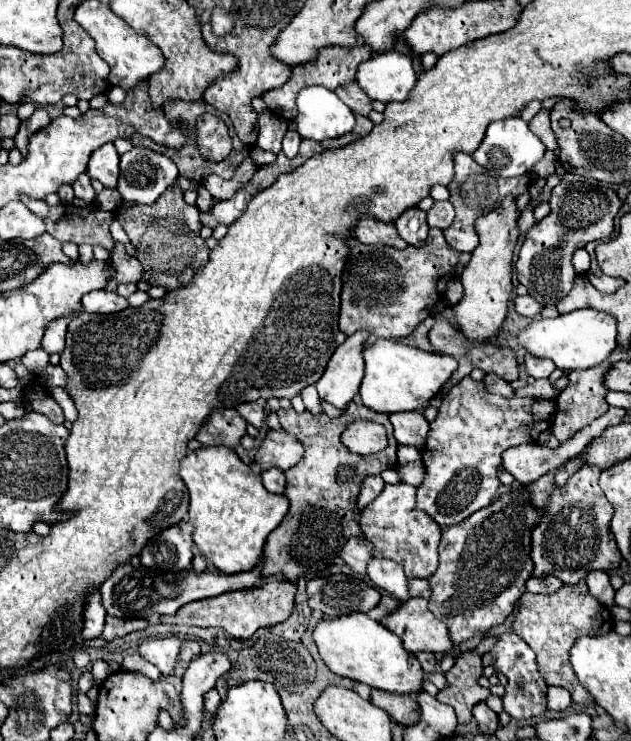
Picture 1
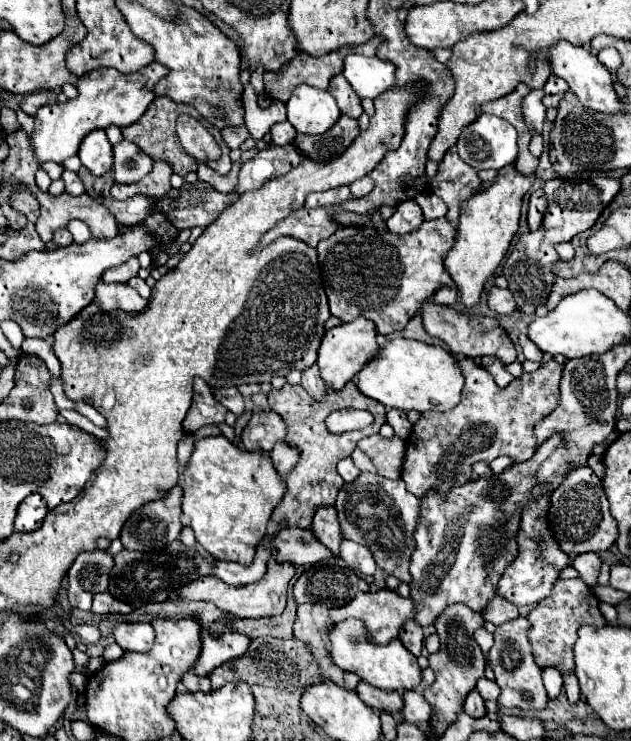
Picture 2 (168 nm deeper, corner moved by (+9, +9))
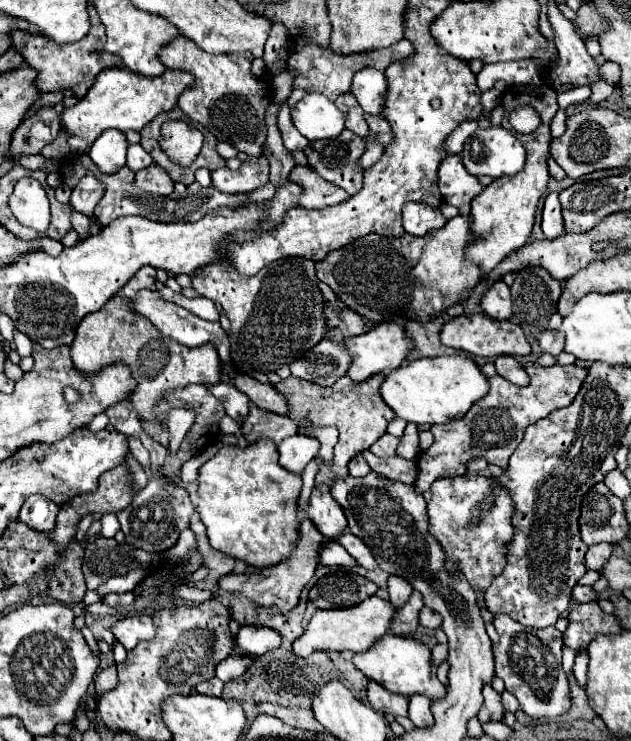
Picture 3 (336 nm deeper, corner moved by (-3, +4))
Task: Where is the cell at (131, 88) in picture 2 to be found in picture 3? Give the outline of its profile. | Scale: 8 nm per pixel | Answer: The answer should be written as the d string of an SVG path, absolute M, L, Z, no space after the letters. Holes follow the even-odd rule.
M124 66L108 68L98 74L96 82L88 90L88 94L78 100L78 104L64 110L62 126L88 140L88 144L92 144L108 128L116 128L120 132L140 132L156 114L170 112L176 106L182 90L190 88L192 84L194 76L180 70L166 70L162 76L146 78L142 74L134 74Z

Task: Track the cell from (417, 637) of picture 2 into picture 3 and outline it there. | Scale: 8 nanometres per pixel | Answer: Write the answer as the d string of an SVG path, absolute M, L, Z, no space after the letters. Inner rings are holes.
M414 590L410 600L404 604L404 608L398 608L394 612L394 618L390 622L390 632L398 634L398 636L412 636L414 630L418 628L418 612L422 610L424 602L420 598L420 594Z

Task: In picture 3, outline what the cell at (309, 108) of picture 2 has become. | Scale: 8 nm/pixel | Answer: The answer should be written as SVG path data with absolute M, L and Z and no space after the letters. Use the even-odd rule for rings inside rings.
M306 94L296 106L292 106L290 114L298 132L310 142L334 138L344 130L344 114L340 114L334 102L322 94Z

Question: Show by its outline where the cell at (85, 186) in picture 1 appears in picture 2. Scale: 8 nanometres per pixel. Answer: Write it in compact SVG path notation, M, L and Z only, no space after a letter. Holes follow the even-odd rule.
M64 169L64 173L62 173L62 179L64 179L64 183L66 183L66 193L70 193L70 195L76 195L76 197L84 193L84 185L82 185L82 181L80 181L78 173Z

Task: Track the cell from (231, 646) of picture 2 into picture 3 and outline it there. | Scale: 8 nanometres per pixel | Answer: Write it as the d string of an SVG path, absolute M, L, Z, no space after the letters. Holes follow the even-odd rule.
M242 626L236 634L236 648L252 656L262 656L282 644L282 636L268 626Z

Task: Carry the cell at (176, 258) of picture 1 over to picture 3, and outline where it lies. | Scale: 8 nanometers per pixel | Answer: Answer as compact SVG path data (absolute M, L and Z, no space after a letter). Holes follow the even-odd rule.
M150 164L148 168L136 172L134 186L137 190L159 196L166 192L174 192L174 182L158 164Z

